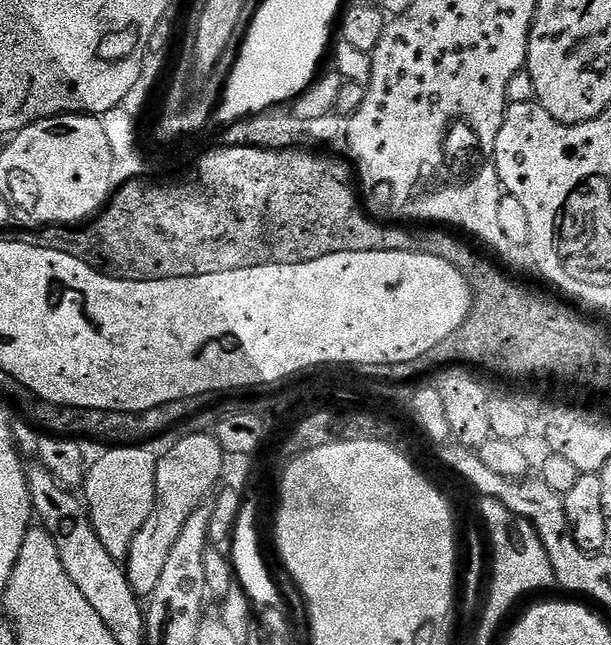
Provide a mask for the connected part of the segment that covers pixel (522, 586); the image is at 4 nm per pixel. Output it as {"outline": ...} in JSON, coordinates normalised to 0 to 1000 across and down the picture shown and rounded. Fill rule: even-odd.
{"outline":[[[797,772],[784,777],[786,794],[792,798],[792,812],[799,817],[795,837],[802,845],[802,888],[810,895],[805,924],[845,924],[856,932],[869,918],[884,918],[889,912],[910,905],[910,891],[900,878],[894,847],[881,834],[864,808],[845,800],[822,778]]]}

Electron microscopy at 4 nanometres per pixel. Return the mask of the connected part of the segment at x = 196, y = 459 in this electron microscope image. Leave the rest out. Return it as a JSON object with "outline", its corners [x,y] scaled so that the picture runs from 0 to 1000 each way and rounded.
{"outline":[[[347,673],[301,676],[268,709],[264,705],[257,712],[255,783],[249,788],[245,803],[239,803],[239,809],[216,836],[206,864],[209,901],[224,926],[241,926],[254,915],[265,882],[270,881],[272,865],[298,826],[298,816],[311,803],[311,797],[316,797],[327,781],[336,780],[337,772],[349,767],[350,758],[362,749],[368,733],[367,713],[370,715],[370,704]]]}

